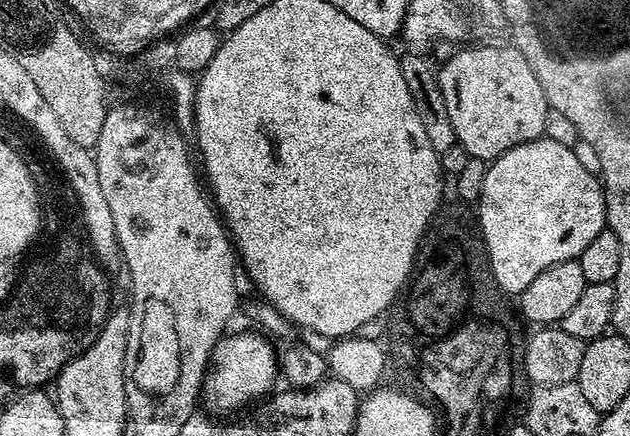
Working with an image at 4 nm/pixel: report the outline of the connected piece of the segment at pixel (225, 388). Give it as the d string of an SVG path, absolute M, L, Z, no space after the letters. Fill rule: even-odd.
M226 333L214 348L203 385L203 402L210 406L210 411L237 410L248 402L256 403L274 389L272 386L277 380L279 382L278 351L273 351L274 343L264 333L256 333Z

